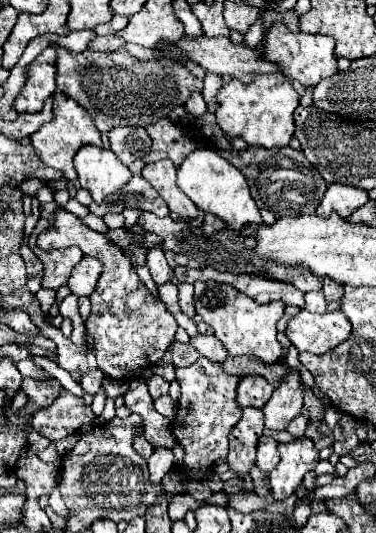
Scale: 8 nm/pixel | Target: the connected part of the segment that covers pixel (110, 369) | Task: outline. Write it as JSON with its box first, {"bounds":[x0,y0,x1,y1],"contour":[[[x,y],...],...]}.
{"bounds":[38,208,178,382],"contour":[[[56,208],[54,224],[38,236],[38,246],[42,250],[78,246],[86,256],[94,256],[104,264],[98,286],[90,296],[92,314],[86,322],[86,344],[106,376],[130,382],[138,372],[152,368],[158,360],[162,360],[166,348],[174,340],[178,324],[164,302],[158,296],[152,296],[148,288],[138,280],[134,266],[120,252],[120,248],[110,244],[106,236],[90,230],[64,208]]]}

